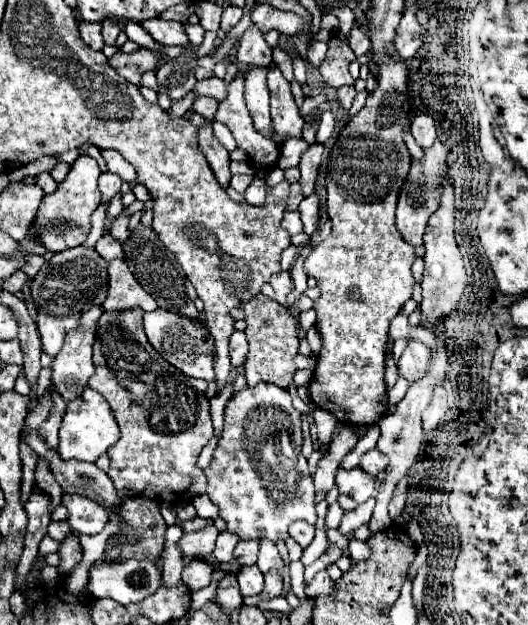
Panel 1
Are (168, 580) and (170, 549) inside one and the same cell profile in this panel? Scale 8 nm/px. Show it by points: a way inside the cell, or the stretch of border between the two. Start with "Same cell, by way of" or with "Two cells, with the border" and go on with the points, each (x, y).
Same cell, by way of (170, 565)

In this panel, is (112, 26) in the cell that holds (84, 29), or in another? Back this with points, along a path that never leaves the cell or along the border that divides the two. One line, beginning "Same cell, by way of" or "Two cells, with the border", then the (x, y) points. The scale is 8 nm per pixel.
Two cells, with the border (101, 23), (103, 40), (105, 41), (106, 45)

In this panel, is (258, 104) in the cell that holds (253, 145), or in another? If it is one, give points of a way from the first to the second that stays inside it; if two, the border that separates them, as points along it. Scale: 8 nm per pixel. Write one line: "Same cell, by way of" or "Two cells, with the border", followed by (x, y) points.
Two cells, with the border (244, 77), (245, 102), (247, 108), (249, 109), (249, 112), (251, 113), (251, 118), (254, 127), (262, 135), (272, 136), (275, 139)

